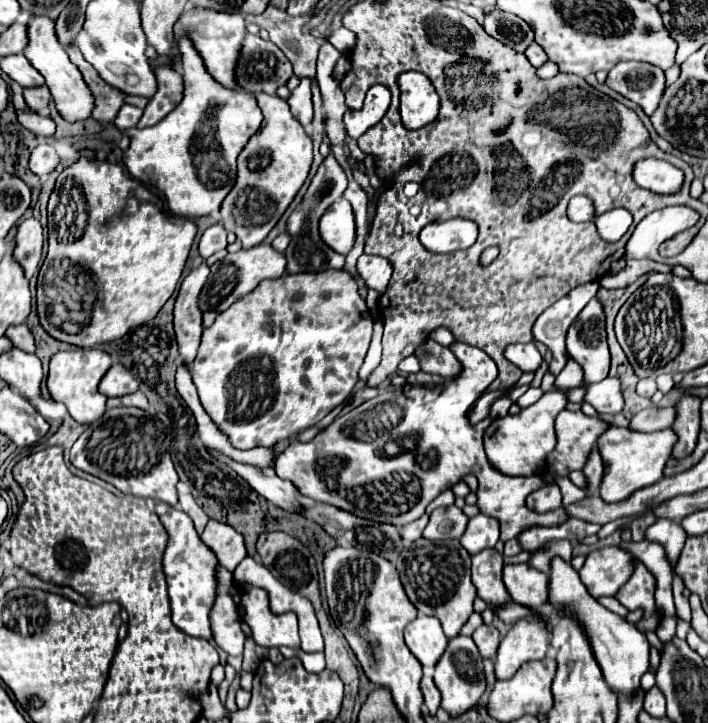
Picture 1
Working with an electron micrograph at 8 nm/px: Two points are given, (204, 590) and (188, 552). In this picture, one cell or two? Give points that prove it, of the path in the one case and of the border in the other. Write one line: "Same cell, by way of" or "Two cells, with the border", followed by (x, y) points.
Same cell, by way of (196, 573)

